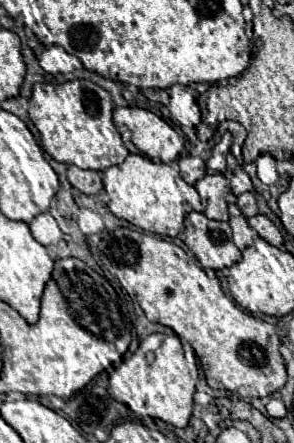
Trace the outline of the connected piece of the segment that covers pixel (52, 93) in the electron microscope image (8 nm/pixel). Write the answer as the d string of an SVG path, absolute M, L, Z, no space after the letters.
M73 80L65 84L39 82L33 86L29 100L29 118L39 130L41 148L57 162L75 164L79 168L107 170L127 158L127 148L111 120L113 102L107 90L89 82Z

